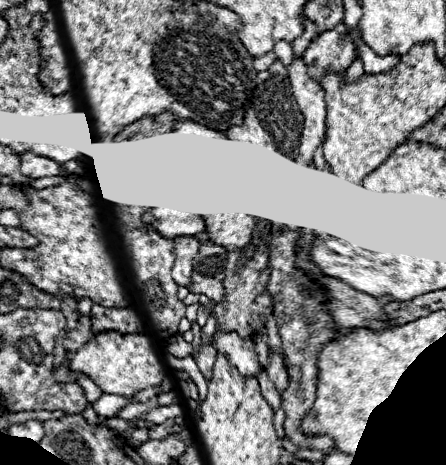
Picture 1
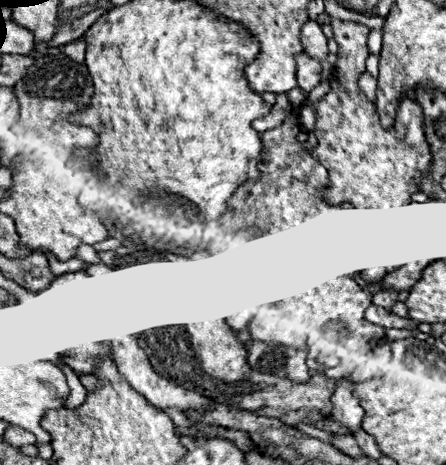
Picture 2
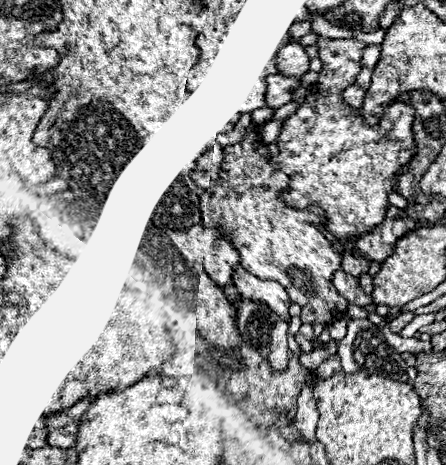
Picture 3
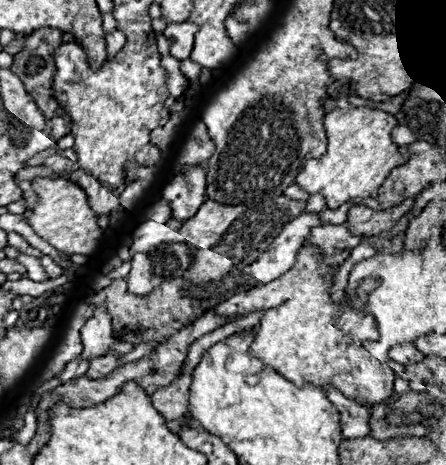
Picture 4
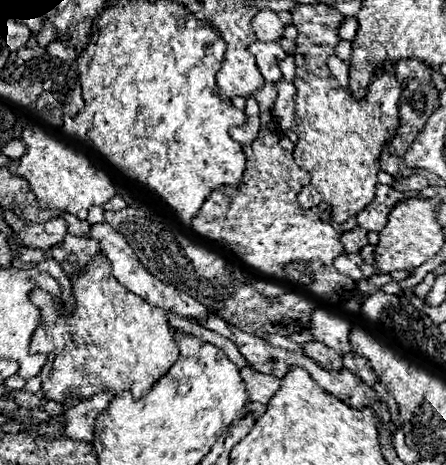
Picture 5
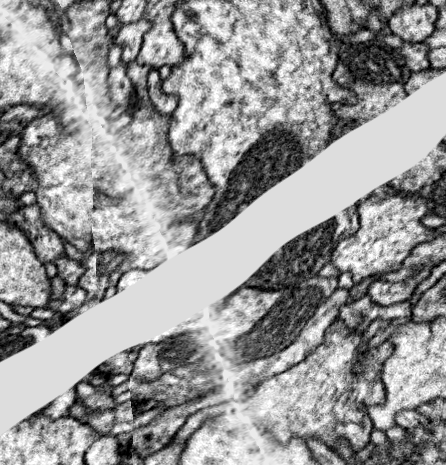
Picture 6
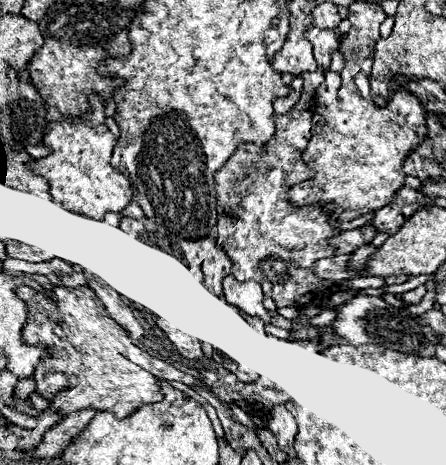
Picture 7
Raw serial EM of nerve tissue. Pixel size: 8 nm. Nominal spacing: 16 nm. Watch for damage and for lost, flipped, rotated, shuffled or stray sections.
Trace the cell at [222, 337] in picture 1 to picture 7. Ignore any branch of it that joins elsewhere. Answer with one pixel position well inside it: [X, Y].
[282, 424]

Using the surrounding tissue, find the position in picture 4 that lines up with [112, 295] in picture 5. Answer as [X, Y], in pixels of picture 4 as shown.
[294, 282]

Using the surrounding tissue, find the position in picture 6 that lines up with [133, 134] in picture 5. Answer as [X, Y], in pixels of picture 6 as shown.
[278, 96]

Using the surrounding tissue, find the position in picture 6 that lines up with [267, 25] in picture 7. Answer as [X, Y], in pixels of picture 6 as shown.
[198, 18]

